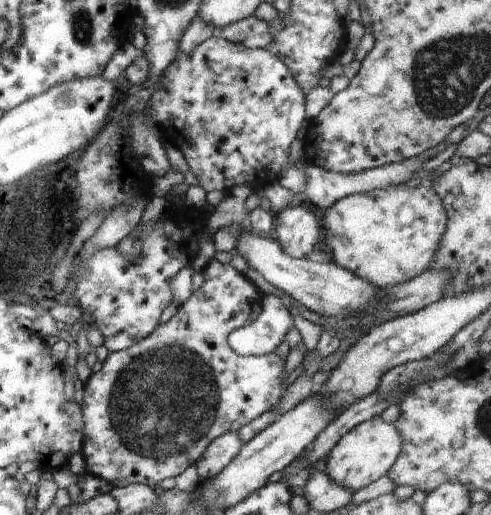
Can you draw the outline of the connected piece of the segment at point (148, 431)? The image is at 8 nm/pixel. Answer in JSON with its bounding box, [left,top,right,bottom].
[82,260,286,487]

